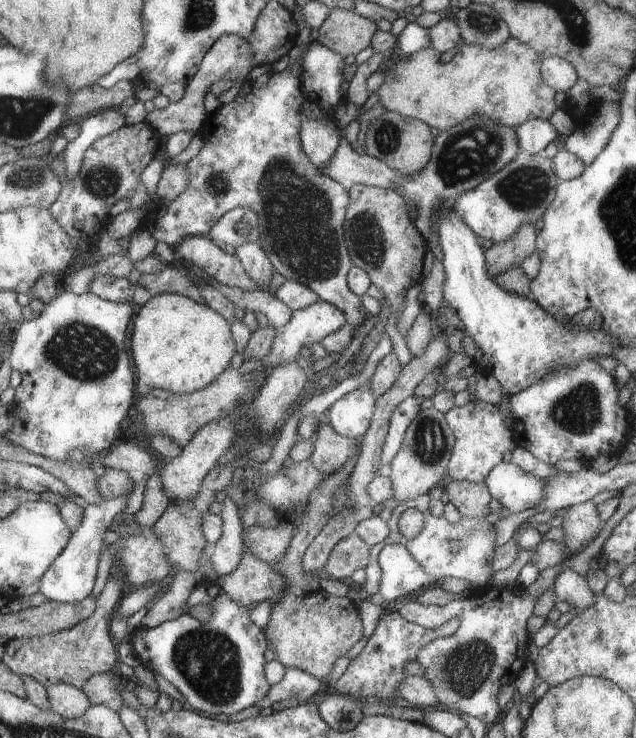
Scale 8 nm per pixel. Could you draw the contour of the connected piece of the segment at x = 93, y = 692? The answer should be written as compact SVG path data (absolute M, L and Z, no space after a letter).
M112 671L98 673L89 678L89 682L83 686L82 690L90 699L92 705L106 705L115 711L119 711L126 706L120 689L127 683L120 680L120 677Z

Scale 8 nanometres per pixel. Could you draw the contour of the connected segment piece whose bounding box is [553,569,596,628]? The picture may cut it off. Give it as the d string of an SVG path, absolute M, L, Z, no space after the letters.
M571 569L562 571L556 577L553 587L556 593L555 602L564 601L571 606L556 622L560 628L596 602L595 594L589 589L587 580Z

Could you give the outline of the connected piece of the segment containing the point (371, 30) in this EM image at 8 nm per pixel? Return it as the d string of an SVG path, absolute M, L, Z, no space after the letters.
M333 8L318 30L317 41L321 45L347 57L370 48L379 29L373 19L364 18L353 10Z

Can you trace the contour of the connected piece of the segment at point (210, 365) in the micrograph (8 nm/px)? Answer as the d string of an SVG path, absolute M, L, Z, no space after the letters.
M176 293L153 295L153 297L142 306L142 310L138 310L137 316L133 318L133 340L131 343L133 344L134 362L137 364L138 390L142 391L142 395L156 389L169 390L174 394L193 393L194 391L205 389L230 367L230 360L232 360L232 356L236 354L236 344L234 344L234 338L232 338L232 334L230 334L230 324L228 324L228 321L221 314L218 314L218 311L215 311L213 307L208 306L208 304L205 305L204 303L196 302L186 295Z

